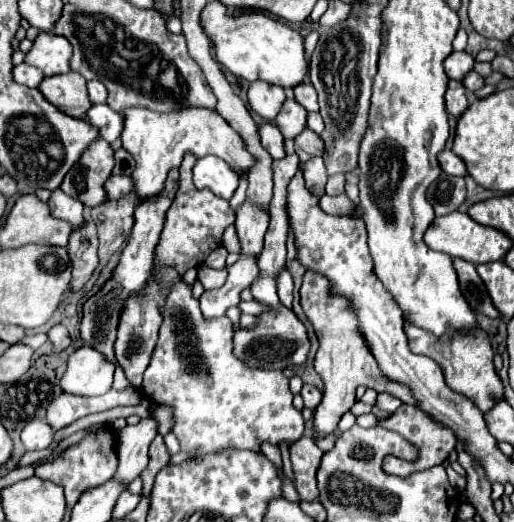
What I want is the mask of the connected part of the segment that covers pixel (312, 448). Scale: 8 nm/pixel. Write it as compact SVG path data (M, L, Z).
M300 437L290 447L290 459L294 465L294 485L302 501L316 501L318 499L316 471L322 459L320 449L312 439Z

